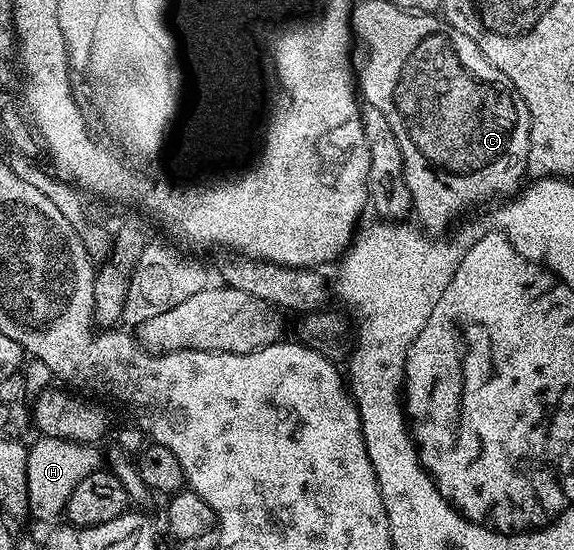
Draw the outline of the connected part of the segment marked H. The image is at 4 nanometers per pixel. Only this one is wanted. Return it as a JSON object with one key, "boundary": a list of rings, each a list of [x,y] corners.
{"boundary":[[[37,437],[34,443],[28,444],[27,457],[27,501],[29,515],[37,519],[53,519],[64,512],[71,493],[75,493],[75,485],[83,481],[83,477],[91,477],[91,473],[102,470],[103,451],[97,445],[73,442],[70,439]]]}

